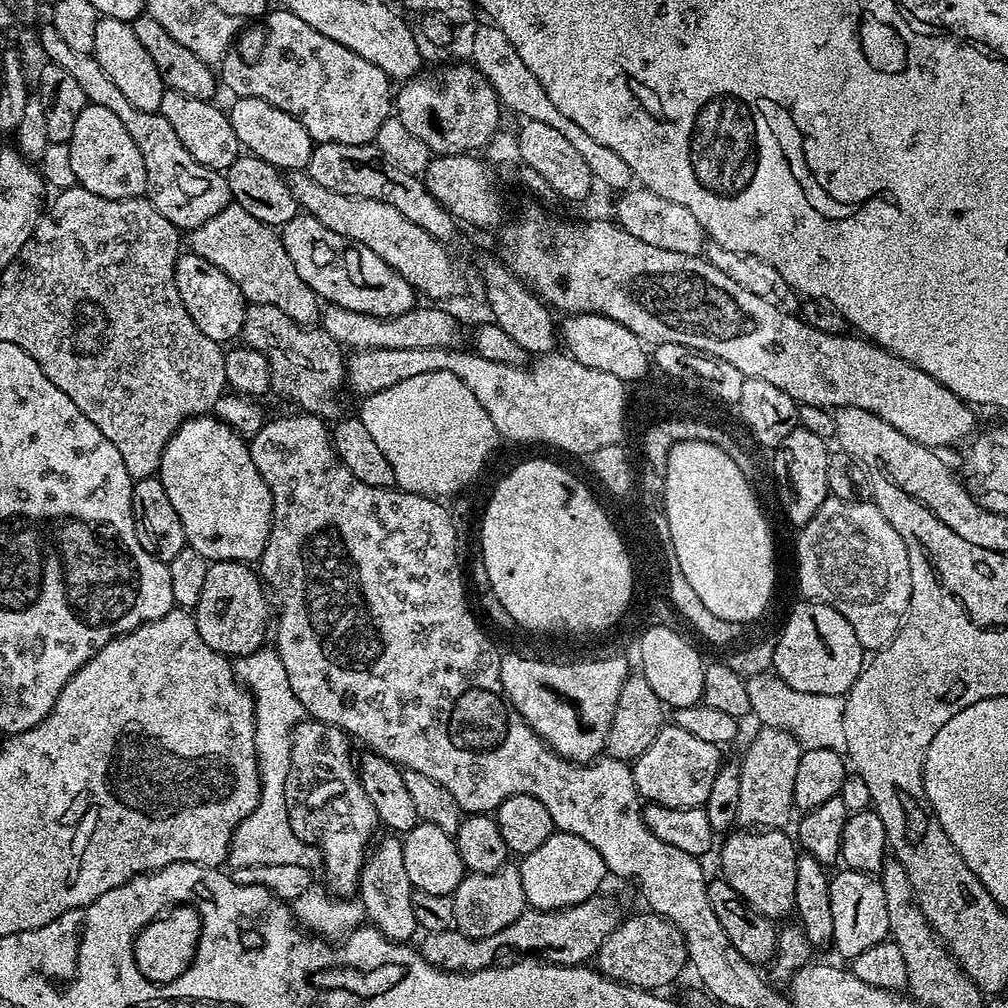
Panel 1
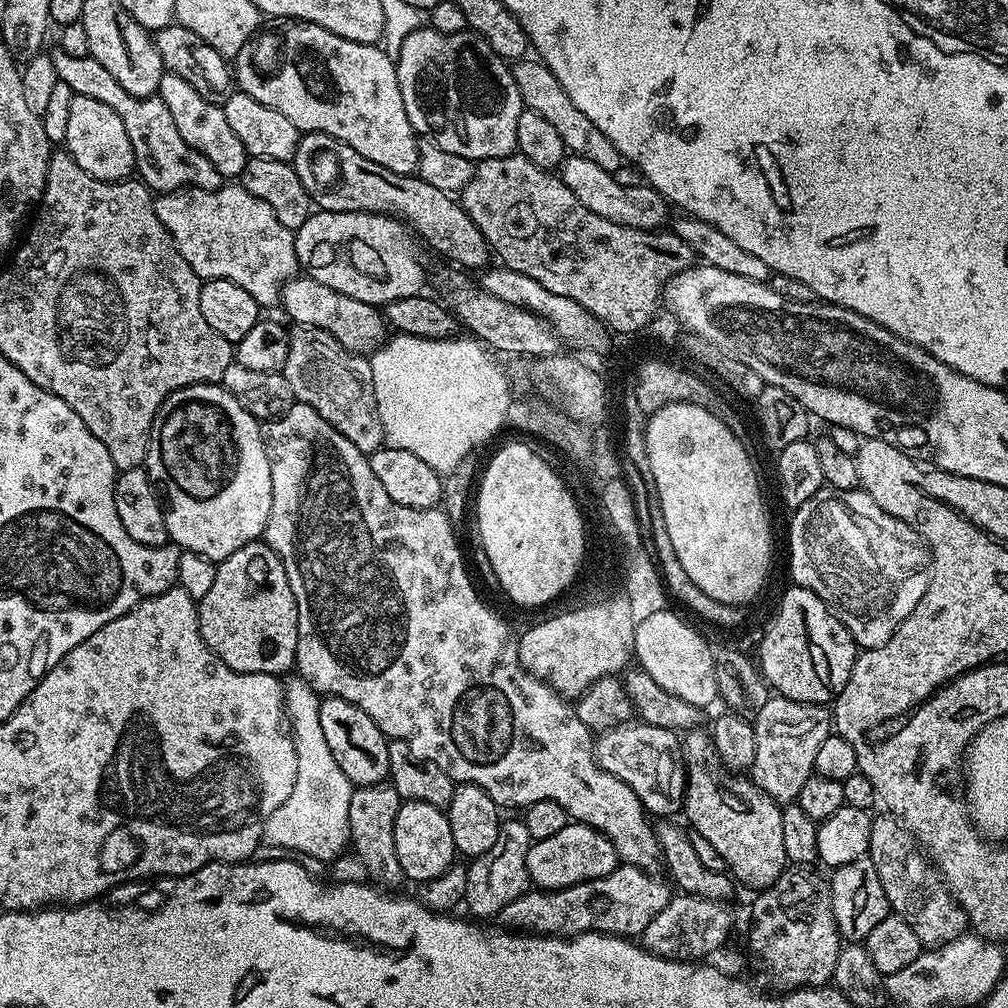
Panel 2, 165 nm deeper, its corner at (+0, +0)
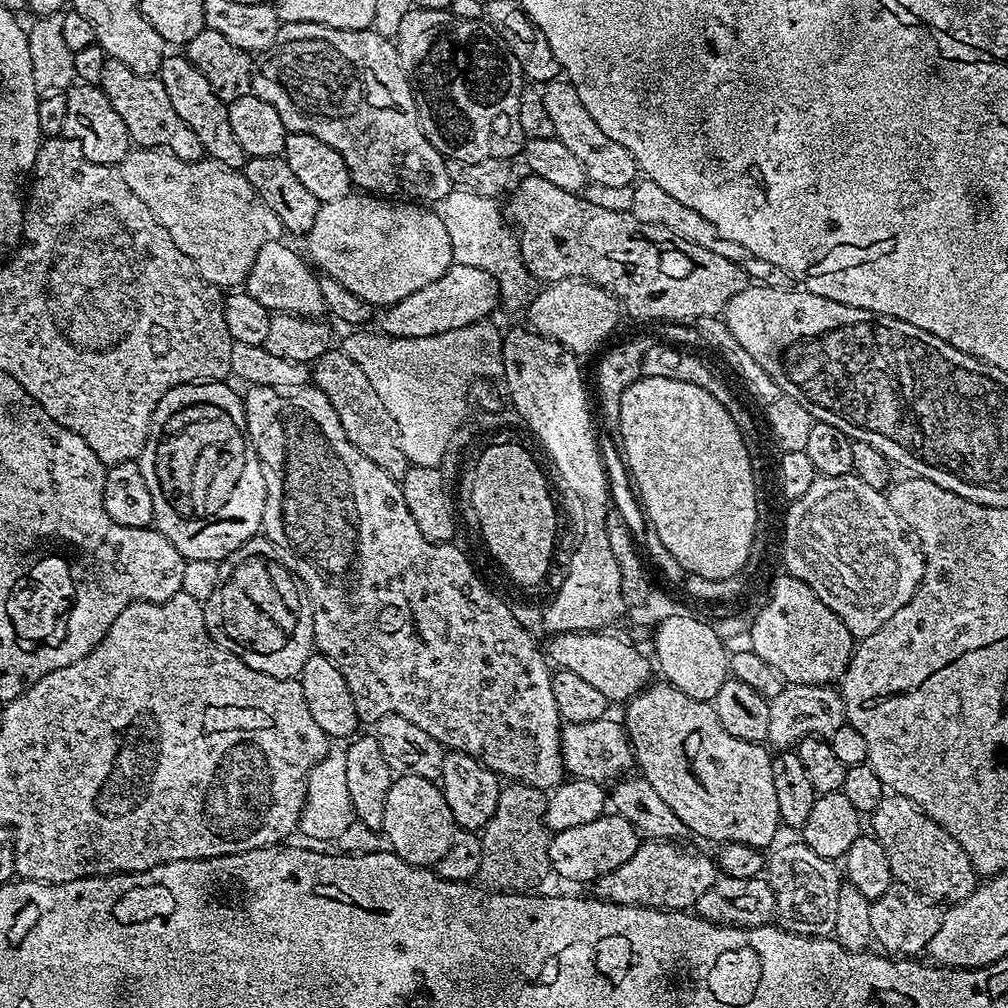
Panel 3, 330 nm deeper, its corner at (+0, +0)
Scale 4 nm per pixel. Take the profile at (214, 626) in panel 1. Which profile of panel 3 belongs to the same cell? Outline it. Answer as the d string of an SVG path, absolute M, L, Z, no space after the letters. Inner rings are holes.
M253 538L219 561L218 586L214 586L214 594L203 601L204 621L214 642L227 652L233 652L238 659L246 662L246 666L279 680L291 680L299 677L308 659L314 655L314 622L311 607L302 599L297 577L290 571L289 565L283 559L276 560L276 556L278 549L271 540Z

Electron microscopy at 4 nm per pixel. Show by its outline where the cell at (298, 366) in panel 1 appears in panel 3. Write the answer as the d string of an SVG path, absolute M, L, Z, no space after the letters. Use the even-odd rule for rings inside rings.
M330 350L322 354L311 365L310 380L315 387L330 398L330 406L338 414L342 422L342 430L350 438L350 442L370 462L374 462L386 474L393 478L402 478L409 470L410 461L402 446L402 434L398 430L398 422L394 422L394 414L384 408L382 398L378 398L378 390L370 386L370 378L362 370L362 366L347 351Z

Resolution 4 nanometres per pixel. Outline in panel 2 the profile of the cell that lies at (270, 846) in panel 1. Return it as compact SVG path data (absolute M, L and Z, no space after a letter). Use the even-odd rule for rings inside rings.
M298 674L285 675L282 683L286 720L298 754L298 778L294 790L290 790L290 798L266 818L263 843L289 848L292 851L289 853L301 857L332 862L349 847L352 838L348 815L354 785L342 774L342 766L334 762L334 754L330 754L330 746L326 746L322 722L318 722L321 697Z

